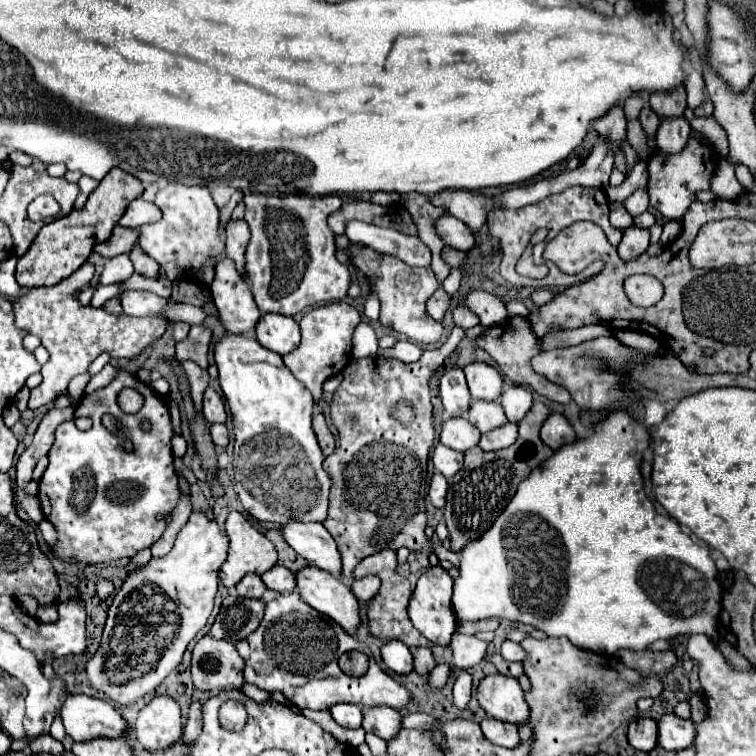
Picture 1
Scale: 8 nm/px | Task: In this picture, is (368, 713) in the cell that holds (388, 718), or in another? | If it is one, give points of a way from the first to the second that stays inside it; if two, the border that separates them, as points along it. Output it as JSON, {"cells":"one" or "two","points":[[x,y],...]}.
{"cells":"one","points":[[380,716]]}

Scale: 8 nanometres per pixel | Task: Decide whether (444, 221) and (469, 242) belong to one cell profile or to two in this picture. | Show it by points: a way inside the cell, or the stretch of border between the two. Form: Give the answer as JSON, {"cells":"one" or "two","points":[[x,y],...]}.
{"cells":"one","points":[[456,234]]}

